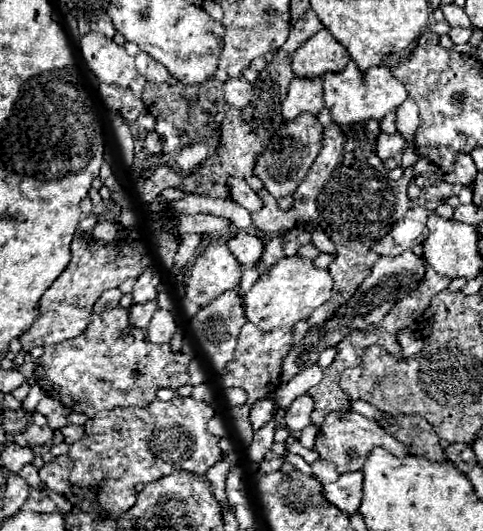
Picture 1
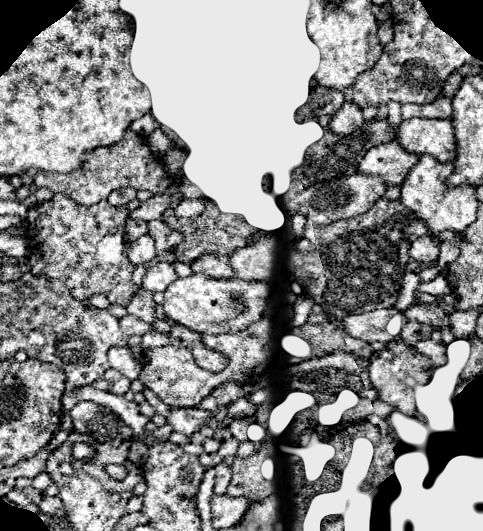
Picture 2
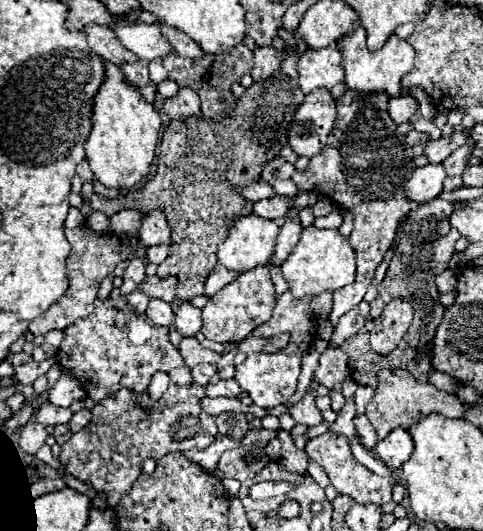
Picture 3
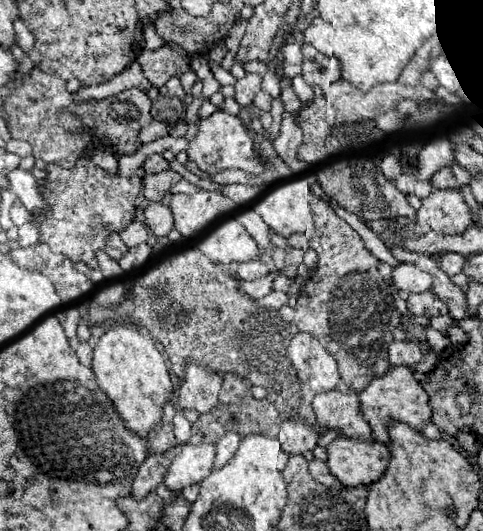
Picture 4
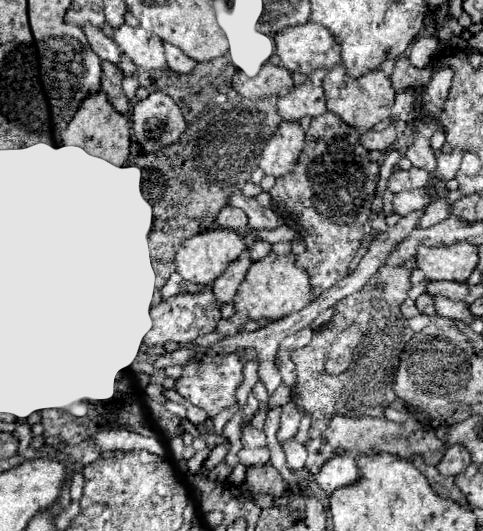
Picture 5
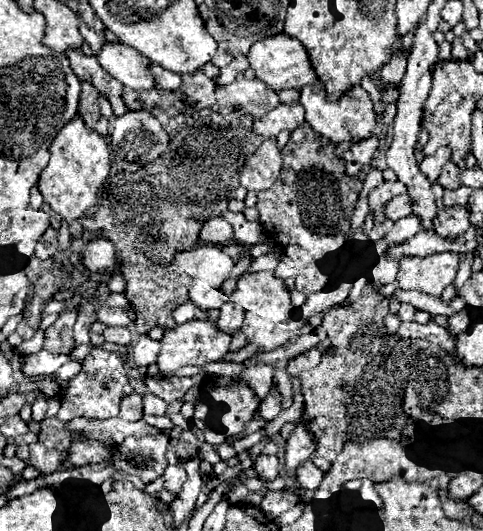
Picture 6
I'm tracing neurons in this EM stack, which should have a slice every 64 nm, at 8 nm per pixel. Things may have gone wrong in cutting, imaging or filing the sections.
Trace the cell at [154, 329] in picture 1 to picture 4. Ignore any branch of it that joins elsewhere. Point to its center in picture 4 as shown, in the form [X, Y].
[133, 235]

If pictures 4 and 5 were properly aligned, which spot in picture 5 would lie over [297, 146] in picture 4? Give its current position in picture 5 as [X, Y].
[291, 365]

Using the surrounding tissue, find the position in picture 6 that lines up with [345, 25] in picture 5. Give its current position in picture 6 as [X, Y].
[320, 35]

